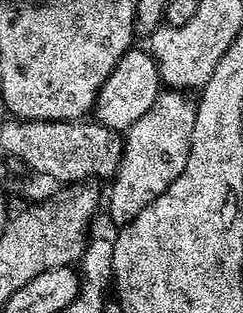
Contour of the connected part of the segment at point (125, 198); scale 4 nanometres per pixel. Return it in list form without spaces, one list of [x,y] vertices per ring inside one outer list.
[[[160,90],[157,101],[123,135],[123,156],[117,173],[110,180],[111,192],[105,195],[105,211],[118,225],[132,223],[157,197],[181,177],[181,169],[189,161],[193,121],[197,103],[188,92]]]

